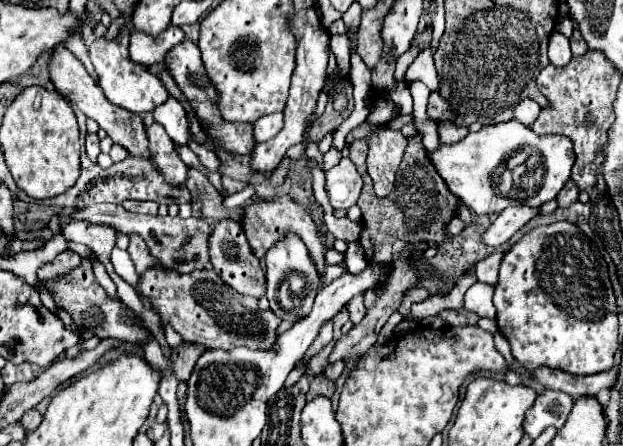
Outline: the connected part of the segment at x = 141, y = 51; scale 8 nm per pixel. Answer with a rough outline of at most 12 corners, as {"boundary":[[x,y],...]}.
{"boundary":[[130,20],[130,60],[144,66],[162,62],[185,40],[168,26],[158,36],[136,30]]}

